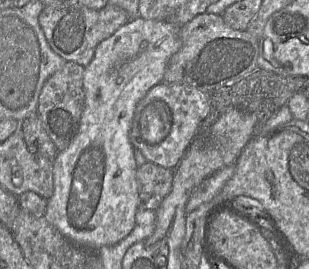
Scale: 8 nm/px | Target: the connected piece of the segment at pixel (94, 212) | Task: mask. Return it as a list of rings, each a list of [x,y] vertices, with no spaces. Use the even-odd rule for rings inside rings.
[[[140,16],[130,19],[98,44],[93,59],[84,68],[85,100],[79,129],[69,146],[58,152],[54,160],[54,192],[48,199],[44,215],[49,224],[83,249],[97,252],[104,246],[115,245],[128,236],[136,225],[140,191],[136,179],[138,165],[129,132],[137,104],[152,87],[163,81],[169,60],[181,48],[180,27]]]

